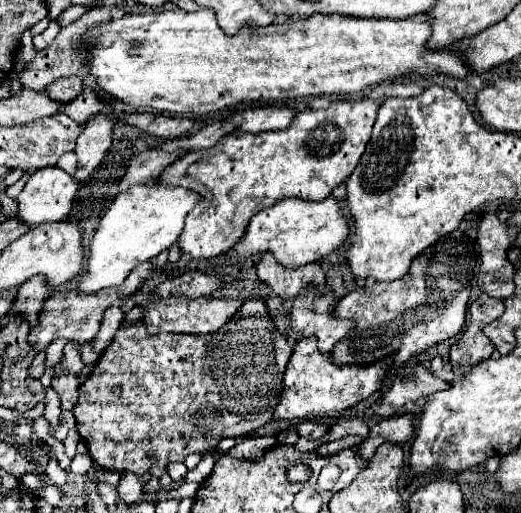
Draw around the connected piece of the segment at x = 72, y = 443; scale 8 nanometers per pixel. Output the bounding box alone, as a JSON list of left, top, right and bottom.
[64,431,81,458]

